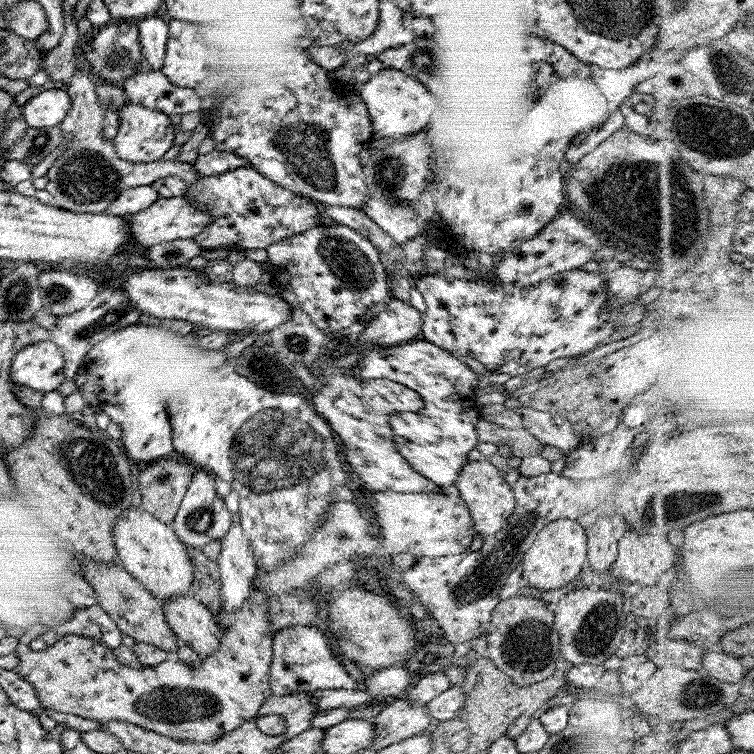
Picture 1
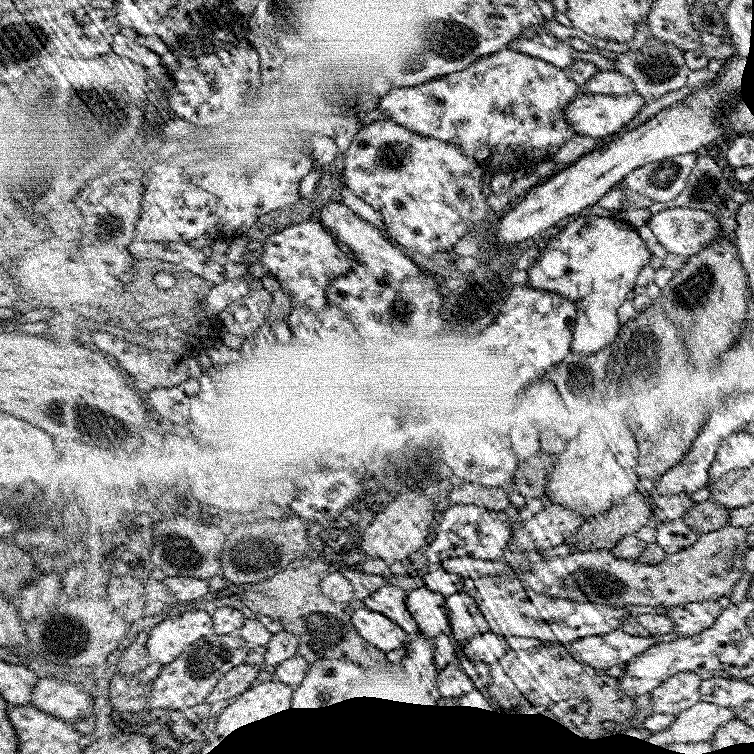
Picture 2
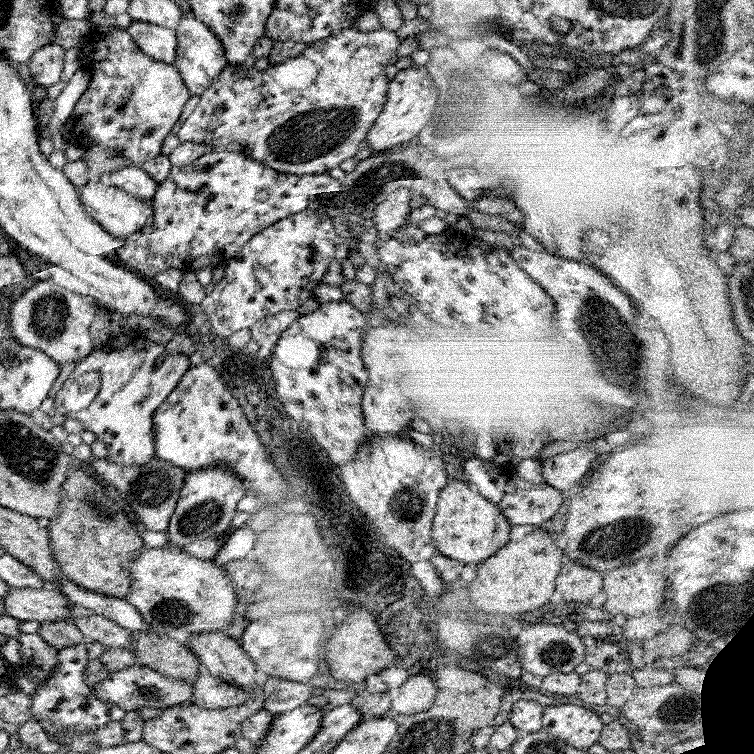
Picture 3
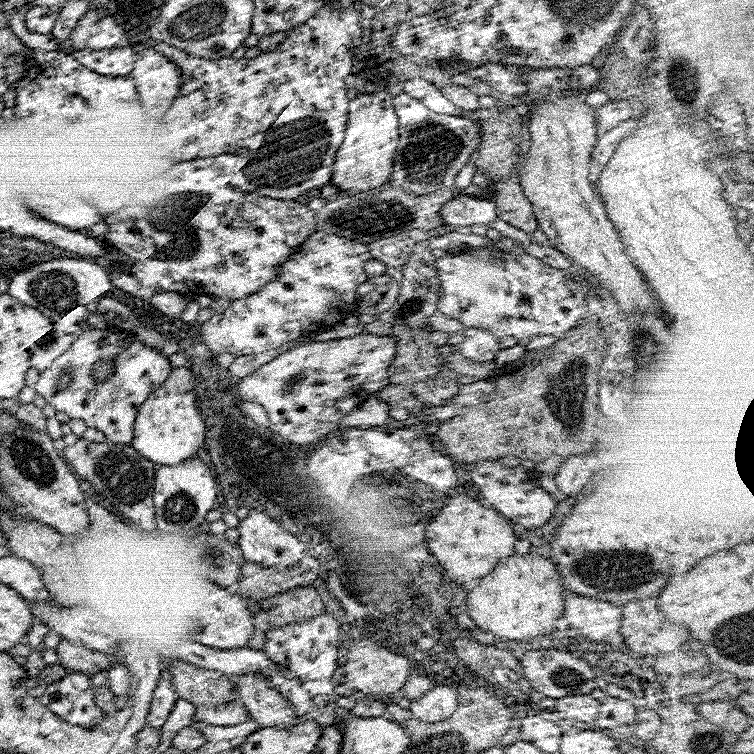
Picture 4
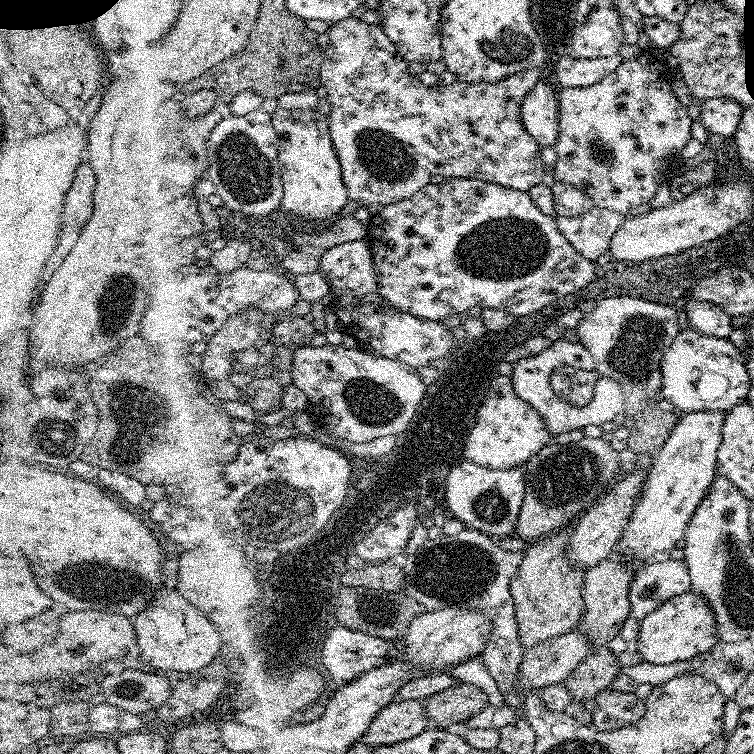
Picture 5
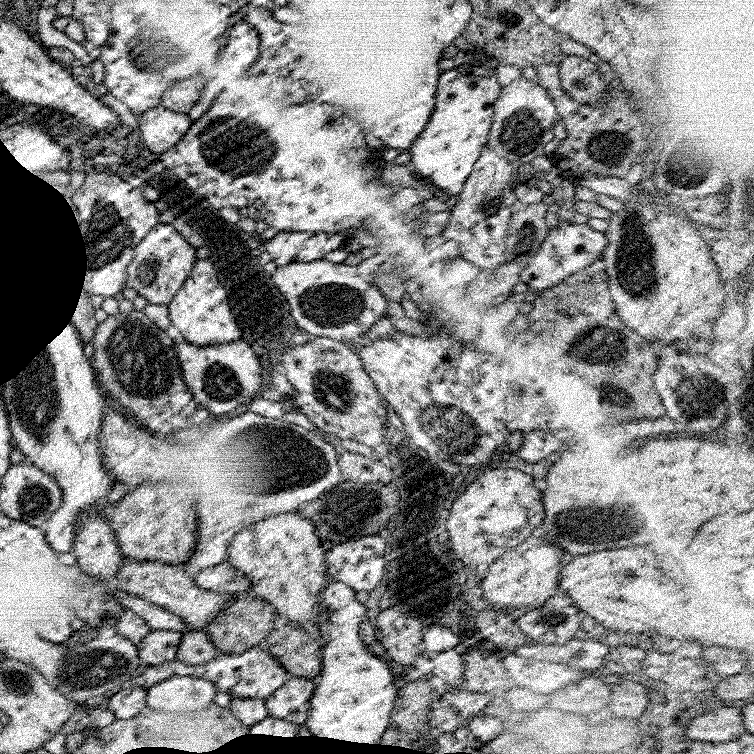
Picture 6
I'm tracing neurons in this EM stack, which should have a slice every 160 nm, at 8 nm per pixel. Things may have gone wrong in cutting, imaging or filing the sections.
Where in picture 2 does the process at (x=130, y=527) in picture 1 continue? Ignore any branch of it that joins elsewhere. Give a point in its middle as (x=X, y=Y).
(x=592, y=478)

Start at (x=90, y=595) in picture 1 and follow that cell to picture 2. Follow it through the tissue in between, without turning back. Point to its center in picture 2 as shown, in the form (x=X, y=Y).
(x=673, y=507)

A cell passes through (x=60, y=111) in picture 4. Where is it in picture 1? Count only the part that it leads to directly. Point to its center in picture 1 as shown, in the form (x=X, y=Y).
(x=143, y=137)

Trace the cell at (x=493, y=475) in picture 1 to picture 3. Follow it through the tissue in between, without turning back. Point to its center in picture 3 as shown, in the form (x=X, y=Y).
(x=464, y=528)

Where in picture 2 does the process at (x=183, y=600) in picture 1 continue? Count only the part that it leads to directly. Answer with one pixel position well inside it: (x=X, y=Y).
(x=554, y=526)

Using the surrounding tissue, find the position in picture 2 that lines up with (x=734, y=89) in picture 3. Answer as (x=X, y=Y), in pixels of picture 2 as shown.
(x=13, y=24)

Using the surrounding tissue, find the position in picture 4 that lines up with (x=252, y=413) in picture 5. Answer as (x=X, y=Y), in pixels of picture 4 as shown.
(x=430, y=399)

